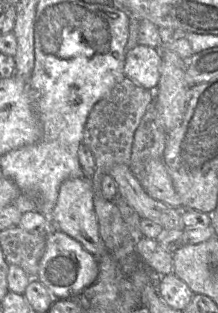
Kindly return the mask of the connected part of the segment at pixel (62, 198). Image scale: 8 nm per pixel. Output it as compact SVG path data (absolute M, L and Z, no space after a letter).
M84 176L67 179L61 184L56 205L49 219L56 229L77 240L84 249L96 258L100 258L107 252L107 248L100 237L93 198L94 189L91 178Z

